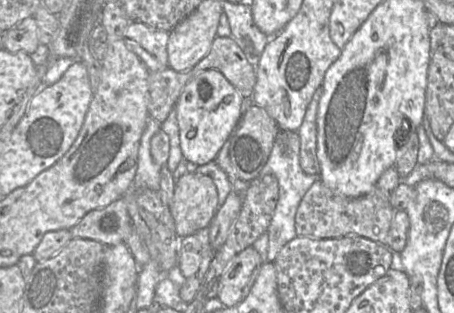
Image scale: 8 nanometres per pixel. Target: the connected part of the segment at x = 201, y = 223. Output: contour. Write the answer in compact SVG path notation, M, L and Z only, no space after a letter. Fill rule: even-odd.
M198 172L176 177L174 196L168 208L177 236L183 238L208 228L220 205L212 178Z

